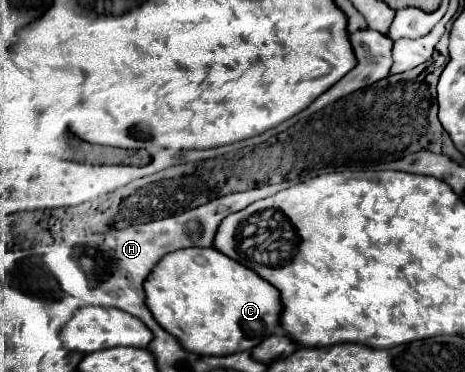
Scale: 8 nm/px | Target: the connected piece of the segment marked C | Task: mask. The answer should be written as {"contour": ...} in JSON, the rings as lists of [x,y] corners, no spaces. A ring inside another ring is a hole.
{"contour":[[[214,247],[208,249],[180,249],[162,257],[162,261],[152,269],[146,283],[146,305],[152,311],[154,319],[172,333],[186,351],[198,355],[232,355],[256,347],[266,337],[274,335],[280,327],[282,299],[280,291],[272,287],[266,279],[260,279],[248,267],[236,263]]]}

